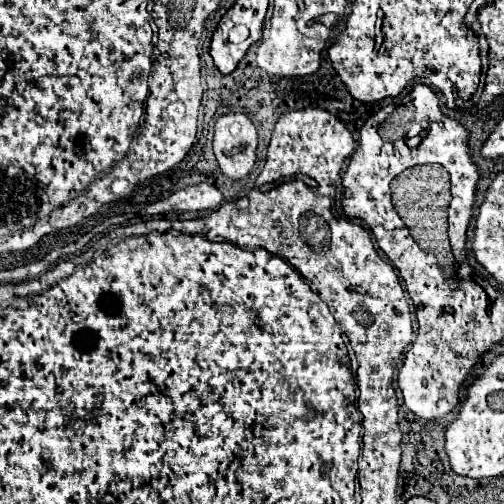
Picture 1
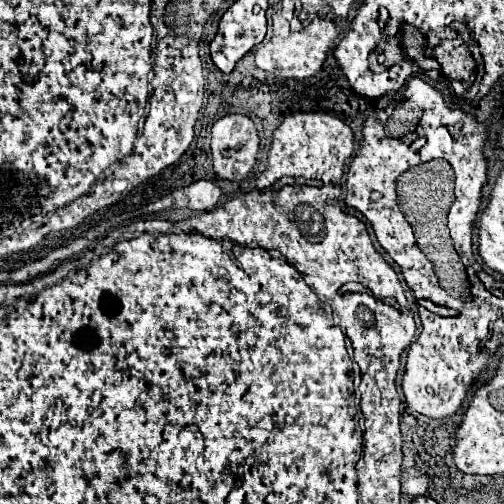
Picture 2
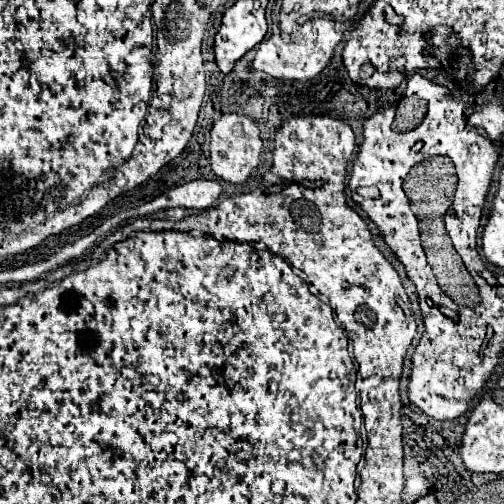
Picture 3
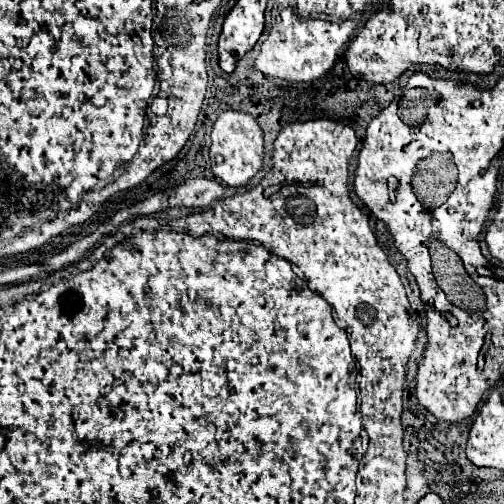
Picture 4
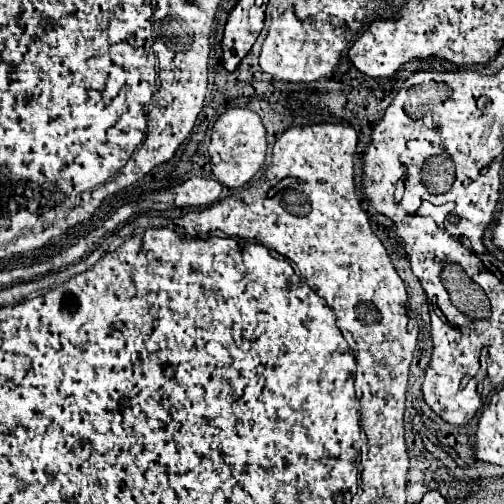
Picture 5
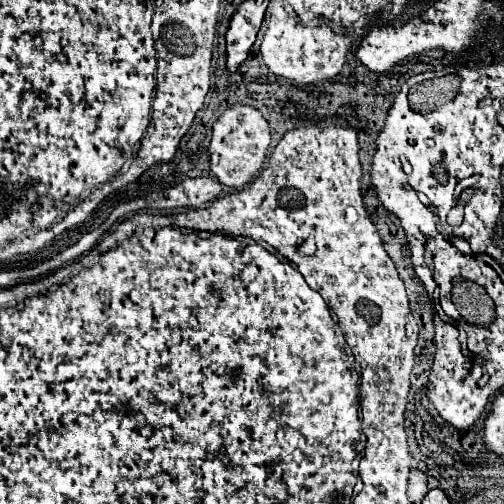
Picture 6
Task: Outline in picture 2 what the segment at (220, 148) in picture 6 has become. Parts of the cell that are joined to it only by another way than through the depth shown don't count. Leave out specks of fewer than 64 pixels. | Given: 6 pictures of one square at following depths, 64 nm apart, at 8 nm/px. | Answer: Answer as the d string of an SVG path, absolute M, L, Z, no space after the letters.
M228 114L216 120L212 126L214 172L224 180L244 180L256 162L258 136L248 116Z

